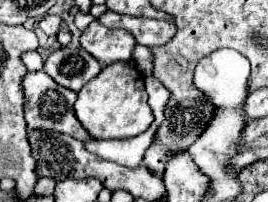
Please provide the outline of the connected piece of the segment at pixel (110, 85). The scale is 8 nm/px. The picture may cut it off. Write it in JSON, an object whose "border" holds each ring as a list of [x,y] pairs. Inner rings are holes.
{"border":[[[110,63],[94,77],[74,103],[74,115],[94,139],[128,139],[144,133],[154,121],[148,103],[142,99],[144,77],[132,63]]]}

